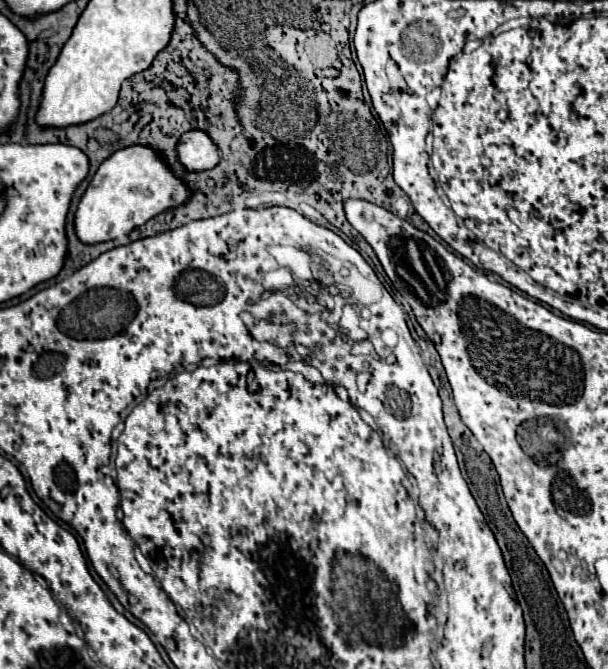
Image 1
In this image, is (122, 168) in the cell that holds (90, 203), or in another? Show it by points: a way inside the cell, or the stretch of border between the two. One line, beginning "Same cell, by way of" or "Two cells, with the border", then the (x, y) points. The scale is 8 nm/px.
Same cell, by way of (107, 188)

